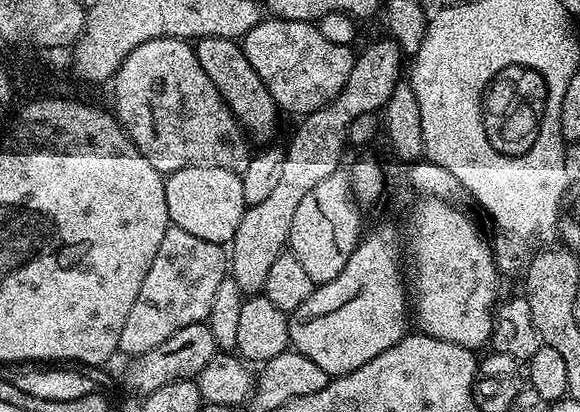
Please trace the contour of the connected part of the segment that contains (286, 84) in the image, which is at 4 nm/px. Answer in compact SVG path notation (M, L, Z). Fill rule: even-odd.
M264 17L254 29L250 29L242 40L244 59L250 61L254 73L262 77L262 85L270 89L277 108L281 112L293 111L303 117L322 109L346 85L350 69L354 69L356 55L349 45L334 45L322 37L315 22L303 23L297 19Z

